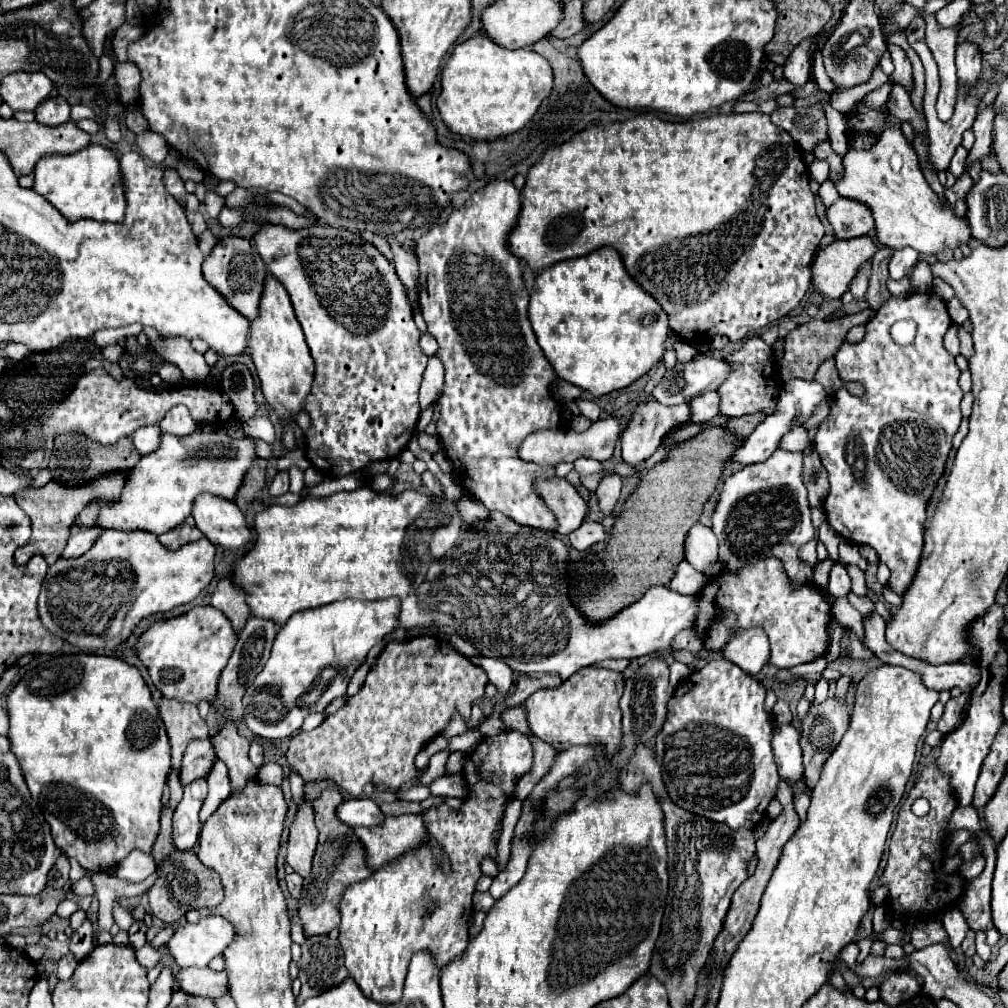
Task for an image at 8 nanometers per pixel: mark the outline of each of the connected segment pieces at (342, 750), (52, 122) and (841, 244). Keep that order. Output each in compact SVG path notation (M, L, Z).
M415 637L415 639L403 641L403 643L391 641L391 643L383 649L383 653L377 657L375 667L369 671L369 675L367 675L367 679L365 679L365 685L359 689L357 695L349 697L347 703L345 703L337 713L329 715L317 729L313 729L313 731L299 731L299 733L293 735L291 745L289 745L289 751L287 751L289 767L295 767L295 769L301 773L303 781L307 781L307 783L309 783L309 781L333 781L341 791L345 791L345 793L351 795L351 797L363 797L363 787L365 787L365 785L385 785L385 787L389 787L391 791L397 791L397 789L401 789L401 787L405 787L405 785L411 785L411 783L415 781L415 777L417 777L417 771L415 771L415 765L413 765L415 755L417 755L417 753L421 751L421 747L425 747L435 735L443 733L443 729L445 729L447 723L449 723L451 713L459 711L465 719L469 719L471 705L473 705L473 701L477 701L479 697L483 697L483 689L485 689L487 681L489 681L489 679L487 679L487 675L485 675L483 669L479 669L477 665L473 665L467 657L463 657L461 653L457 653L457 651L455 651L447 641L443 641L443 639L437 639L437 637Z
M53 97L45 99L39 109L35 109L35 121L47 127L57 127L69 121L69 103L63 97Z
M863 235L863 237L855 237L855 239L835 239L833 243L829 243L827 247L819 249L811 261L811 283L813 283L813 289L819 291L825 301L831 301L831 299L841 299L841 295L849 289L849 283L851 279L855 277L857 269L873 257L873 253L877 251L875 243L871 237Z

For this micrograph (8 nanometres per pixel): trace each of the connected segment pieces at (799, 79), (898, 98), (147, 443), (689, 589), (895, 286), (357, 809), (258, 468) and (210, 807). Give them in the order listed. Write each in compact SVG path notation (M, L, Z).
M813 39L803 41L787 59L787 63L783 65L783 77L797 85L803 87L809 81L809 71L805 71L805 65L809 65L809 47L811 47Z
M893 85L891 95L887 99L887 109L891 115L899 121L907 121L913 127L913 133L919 137L925 137L925 115L917 111L909 99L909 93L901 85Z
M147 425L133 433L133 445L139 455L147 455L159 447L159 437L161 437L159 425Z
M683 560L670 582L670 588L682 594L694 595L701 589L702 573L695 570L686 560Z
M907 277L901 279L901 281L897 281L897 283L891 283L891 279L889 279L887 285L889 285L891 295L895 295L895 297L905 297L905 295L911 293L911 285L909 285L909 279Z
M345 799L337 809L337 817L349 827L375 827L383 821L381 809L371 799Z
M257 457L257 461L253 461L251 469L245 473L243 477L243 485L239 487L239 493L235 495L235 503L241 511L247 511L251 499L257 495L257 491L261 491L265 487L265 459Z
M217 761L211 775L209 775L209 795L207 795L205 805L201 809L201 821L203 823L215 813L215 807L219 807L219 801L227 799L230 791L231 784L228 778L227 765L223 761Z

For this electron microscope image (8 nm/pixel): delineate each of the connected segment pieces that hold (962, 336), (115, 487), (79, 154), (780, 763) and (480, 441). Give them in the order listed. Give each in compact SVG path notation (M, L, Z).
M957 325L957 333L959 333L959 343L961 343L961 355L963 357L971 357L973 355L973 341L971 335L963 329L963 325Z
M115 473L115 475L99 477L99 479L91 481L89 485L83 485L83 487L63 487L61 483L49 481L47 485L39 487L39 489L21 489L21 491L17 491L13 497L15 497L17 505L21 505L21 509L27 511L27 515L31 519L31 537L29 537L27 545L23 545L15 551L15 563L25 565L31 557L41 555L41 557L47 559L49 565L53 565L59 559L59 555L61 555L61 551L63 551L63 547L69 539L69 527L71 527L73 519L79 515L79 511L93 497L115 501L121 493L123 483L125 483L125 473Z
M89 145L69 155L43 155L35 165L33 191L45 197L67 221L81 219L121 221L125 215L125 195L119 175L119 159L111 149Z
M777 723L771 745L773 745L779 777L789 785L797 783L803 777L803 759L801 759L797 729L793 725Z
M493 179L485 183L481 193L473 193L463 209L453 211L445 223L435 225L415 241L419 259L417 289L427 333L437 339L437 357L445 369L445 385L437 401L441 411L437 427L443 449L453 463L453 473L465 491L473 493L487 509L499 511L519 525L555 529L553 513L533 491L533 479L553 477L553 467L545 469L517 457L517 447L529 433L561 425L561 403L551 395L555 373L545 361L527 319L529 293L523 285L521 261L507 249L507 235L517 223L519 207L519 191L511 181Z

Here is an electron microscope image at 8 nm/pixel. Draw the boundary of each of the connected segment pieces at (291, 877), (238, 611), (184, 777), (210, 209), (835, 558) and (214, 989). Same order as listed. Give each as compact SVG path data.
M289 873L285 875L285 881L287 881L287 891L291 893L291 897L299 897L301 895L301 885L303 885L303 877L299 877L297 873Z
M221 579L211 595L209 601L211 607L219 609L225 613L225 617L231 621L231 625L235 627L235 631L239 633L241 627L247 623L249 619L249 609L245 605L245 595L241 593L239 587L235 587L229 579Z
M201 739L201 741L191 741L191 745L187 745L185 755L183 755L183 763L181 763L181 773L179 773L179 781L181 785L189 785L191 781L199 779L201 775L205 777L215 761L215 753L211 749L209 739Z
M207 191L207 199L205 199L205 209L209 217L219 217L221 209L225 207L225 201L221 195L215 195L215 191Z
M825 521L818 529L819 540L825 545L828 553L829 559L833 563L841 563L839 559L838 546L841 540L841 536Z
M187 967L175 975L177 989L195 997L221 997L227 993L227 973L211 971L209 967Z

